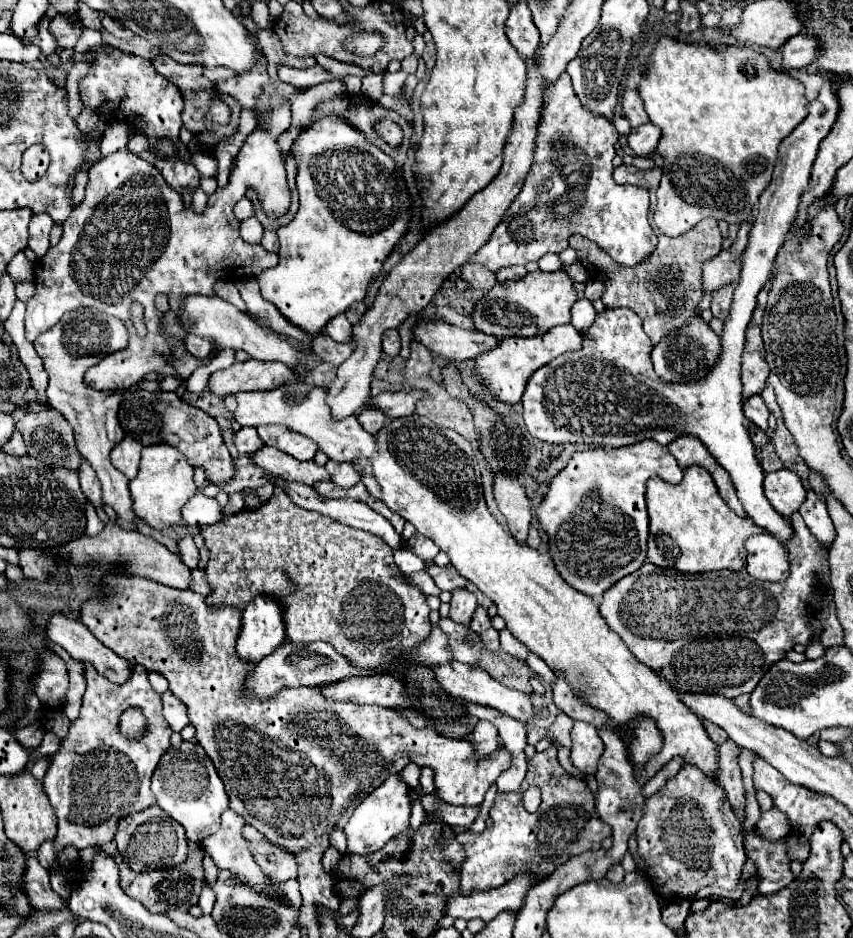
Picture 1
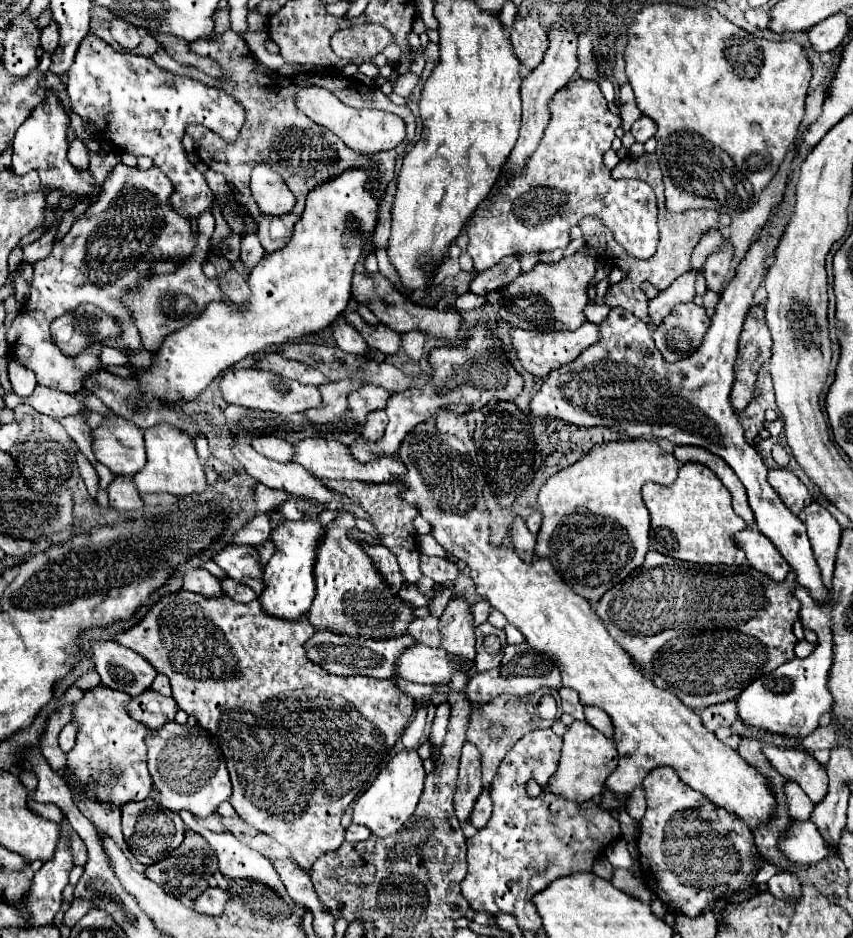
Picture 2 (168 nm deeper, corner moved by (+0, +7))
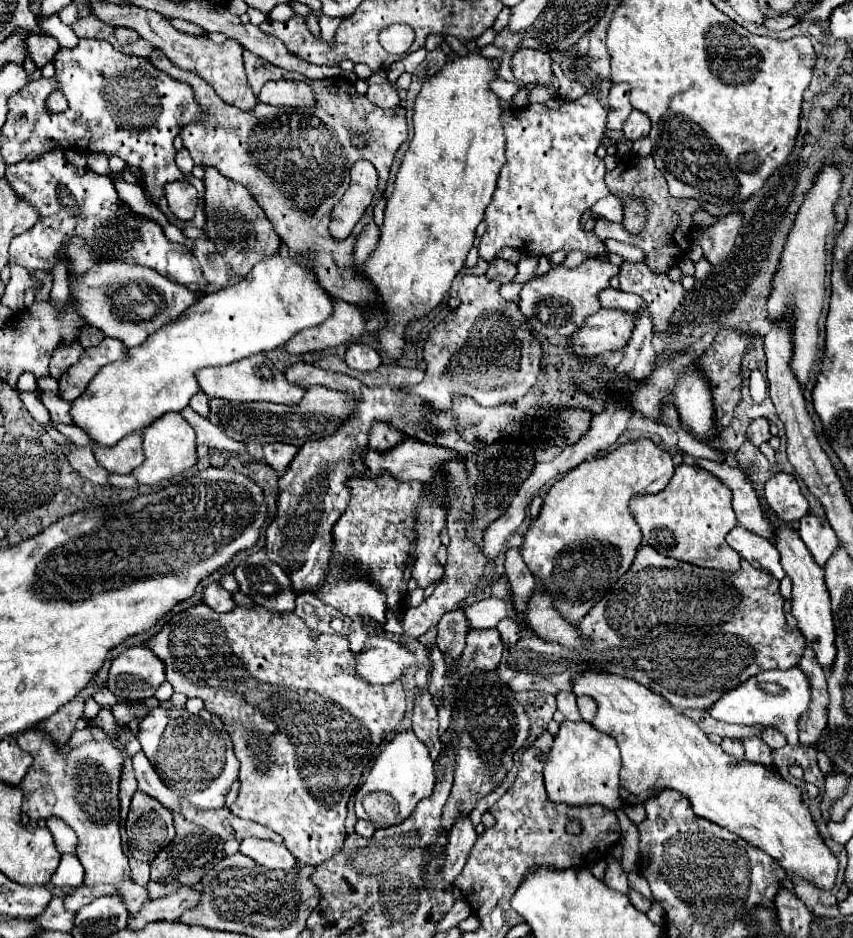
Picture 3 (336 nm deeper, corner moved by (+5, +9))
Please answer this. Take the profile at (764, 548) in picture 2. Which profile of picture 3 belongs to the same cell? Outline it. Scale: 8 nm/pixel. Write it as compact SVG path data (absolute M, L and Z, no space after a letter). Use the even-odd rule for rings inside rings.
M737 525L729 531L727 535L727 543L743 557L747 559L753 567L761 569L761 571L769 571L775 579L783 579L785 571L779 563L779 551L775 549L775 545L765 539L759 537L755 533L751 533L749 529Z

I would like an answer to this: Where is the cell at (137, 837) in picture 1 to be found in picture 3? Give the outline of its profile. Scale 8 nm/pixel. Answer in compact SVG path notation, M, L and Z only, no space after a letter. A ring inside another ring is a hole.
M137 791L127 815L127 837L129 853L139 861L151 861L175 837L171 811L157 799Z

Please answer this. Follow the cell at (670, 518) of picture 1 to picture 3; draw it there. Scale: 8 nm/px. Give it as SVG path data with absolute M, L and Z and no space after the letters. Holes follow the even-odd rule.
M679 465L669 485L655 495L635 495L629 503L641 535L647 545L673 559L707 569L739 571L741 557L725 541L725 535L737 525L731 509L731 491L715 475L697 465Z

